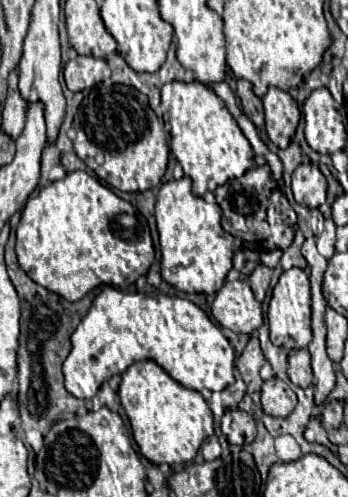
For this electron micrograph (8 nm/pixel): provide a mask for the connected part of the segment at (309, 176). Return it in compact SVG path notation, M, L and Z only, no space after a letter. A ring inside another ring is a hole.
M301 163L293 171L291 183L295 201L303 207L319 207L326 202L327 181L315 163Z

